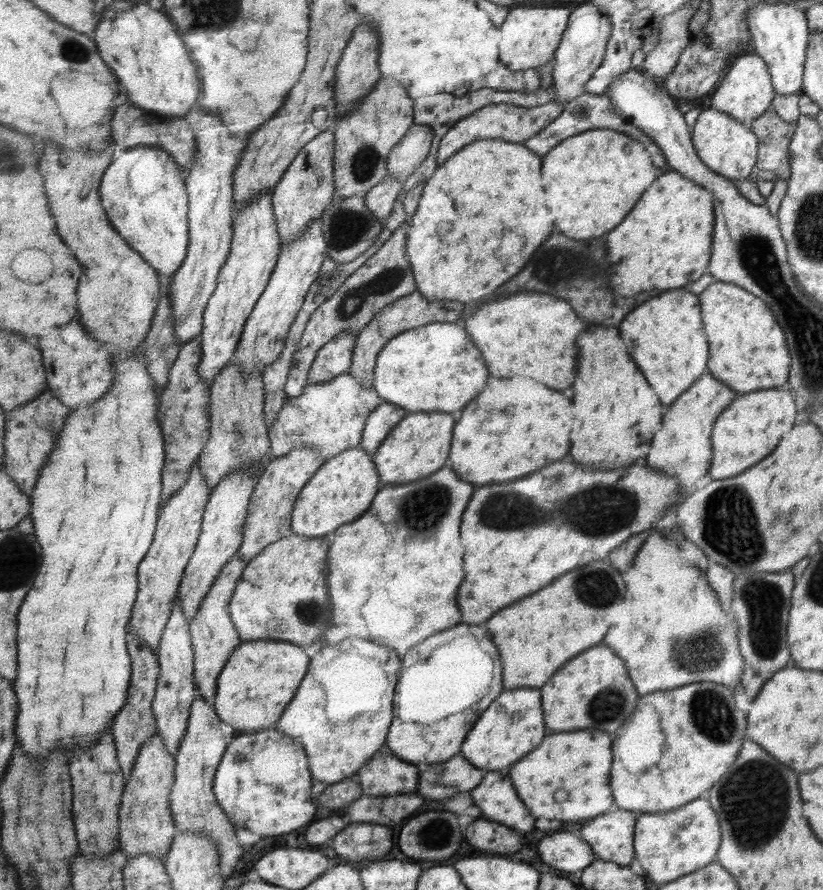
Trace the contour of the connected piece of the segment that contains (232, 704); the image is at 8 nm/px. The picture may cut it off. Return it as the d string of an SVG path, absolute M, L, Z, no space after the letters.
M263 639L243 642L220 675L215 707L221 720L241 732L257 733L271 728L295 698L295 692L309 670L309 662L311 658L307 652L289 642Z

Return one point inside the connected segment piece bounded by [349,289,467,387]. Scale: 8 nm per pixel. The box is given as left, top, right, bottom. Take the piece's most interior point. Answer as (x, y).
(415, 310)

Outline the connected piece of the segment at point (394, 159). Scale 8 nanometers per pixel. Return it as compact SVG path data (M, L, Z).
M415 124L393 147L388 162L389 175L403 183L411 178L416 168L429 156L434 138L435 133L429 126Z

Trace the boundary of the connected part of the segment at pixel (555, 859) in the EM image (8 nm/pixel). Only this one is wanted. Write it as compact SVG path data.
M557 832L539 842L537 858L559 871L571 873L584 871L596 861L597 855L583 837L577 838L571 832Z

